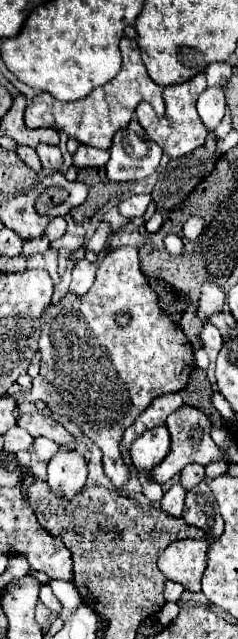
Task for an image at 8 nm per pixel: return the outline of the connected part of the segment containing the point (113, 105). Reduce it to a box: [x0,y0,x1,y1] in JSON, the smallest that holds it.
[26,37,164,149]

